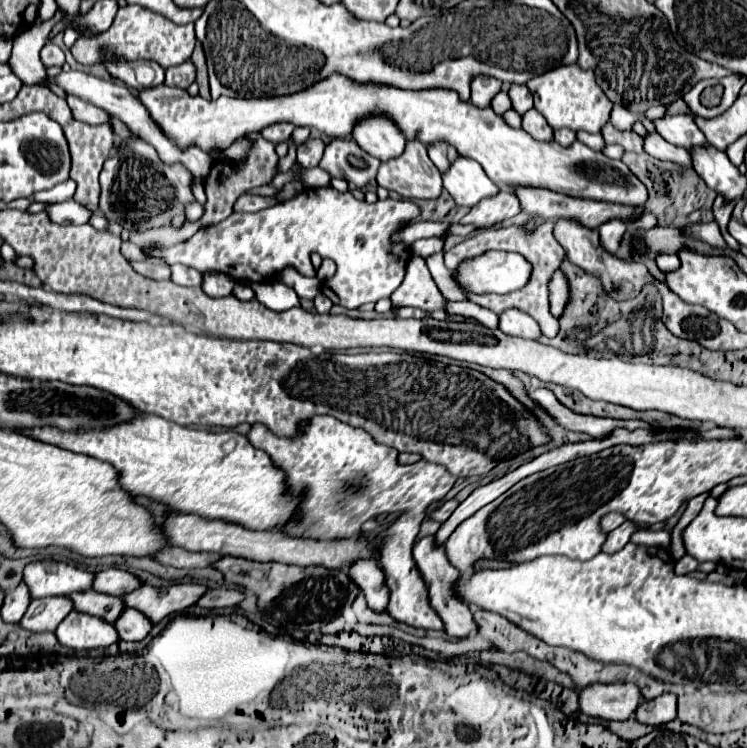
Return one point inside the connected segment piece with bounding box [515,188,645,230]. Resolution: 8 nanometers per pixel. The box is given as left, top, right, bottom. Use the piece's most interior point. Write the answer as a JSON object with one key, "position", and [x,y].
{"position":[535,201]}

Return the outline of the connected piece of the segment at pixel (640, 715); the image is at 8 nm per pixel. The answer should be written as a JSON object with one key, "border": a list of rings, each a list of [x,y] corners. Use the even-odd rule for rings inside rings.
{"border":[[[661,694],[653,700],[643,700],[635,710],[635,720],[641,724],[667,724],[677,716],[677,698],[675,694]]]}

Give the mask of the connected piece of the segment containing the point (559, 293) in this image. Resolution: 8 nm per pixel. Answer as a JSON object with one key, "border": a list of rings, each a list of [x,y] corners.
{"border":[[[557,270],[551,278],[551,314],[559,318],[565,304],[567,304],[567,282],[561,270]]]}

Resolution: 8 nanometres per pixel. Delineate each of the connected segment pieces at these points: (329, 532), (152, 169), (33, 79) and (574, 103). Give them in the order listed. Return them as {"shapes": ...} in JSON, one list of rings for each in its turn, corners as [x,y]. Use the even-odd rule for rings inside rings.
{"shapes":[[[[331,416],[311,418],[311,422],[303,426],[303,438],[279,438],[269,434],[263,426],[253,426],[247,438],[255,448],[265,450],[281,470],[285,470],[289,488],[305,498],[299,506],[299,522],[273,530],[283,530],[293,536],[349,538],[351,534],[361,534],[361,524],[377,514],[402,512],[389,528],[373,536],[381,550],[379,564],[387,574],[387,586],[391,590],[387,612],[397,622],[425,630],[439,630],[441,620],[429,606],[427,586],[411,550],[425,508],[431,502],[445,498],[457,478],[441,464],[431,464],[427,460],[401,466],[395,448],[377,444],[365,430],[351,428]]],[[[141,138],[123,142],[119,154],[105,160],[99,182],[99,210],[107,220],[121,224],[131,232],[165,226],[173,220],[173,216],[185,212],[187,204],[197,202],[191,190],[193,174],[183,166],[165,166],[157,158],[155,148],[147,146]]],[[[57,11],[53,20],[47,20],[39,26],[31,26],[31,30],[25,30],[15,36],[9,68],[17,78],[21,78],[23,84],[39,84],[47,76],[39,52],[47,42],[51,28],[61,19],[63,19],[63,12]]],[[[577,64],[559,66],[547,74],[541,74],[539,78],[531,78],[527,82],[527,88],[535,96],[535,110],[547,118],[547,124],[553,130],[569,128],[573,132],[601,132],[601,128],[609,122],[609,112],[613,106],[611,100],[595,82],[595,74],[589,70],[579,70]]]]}

